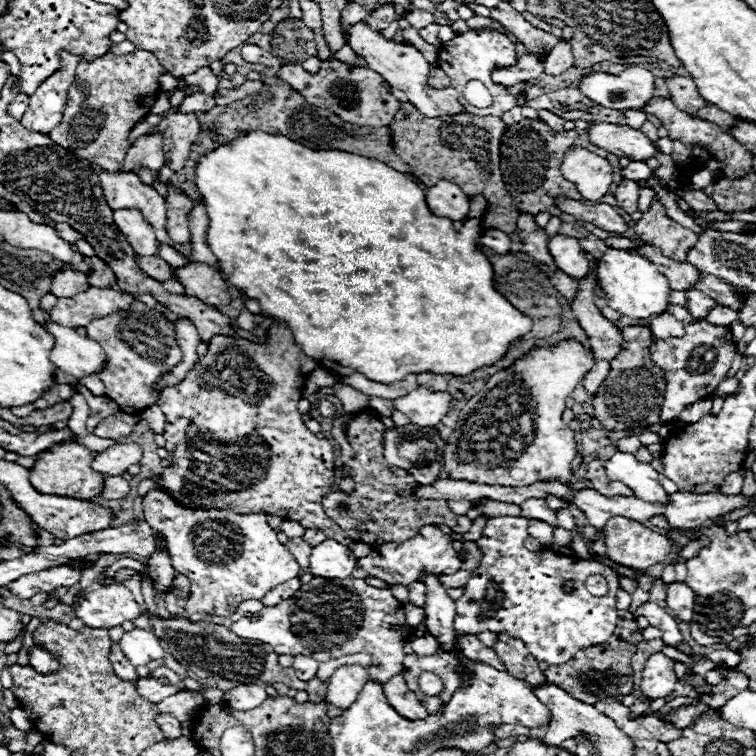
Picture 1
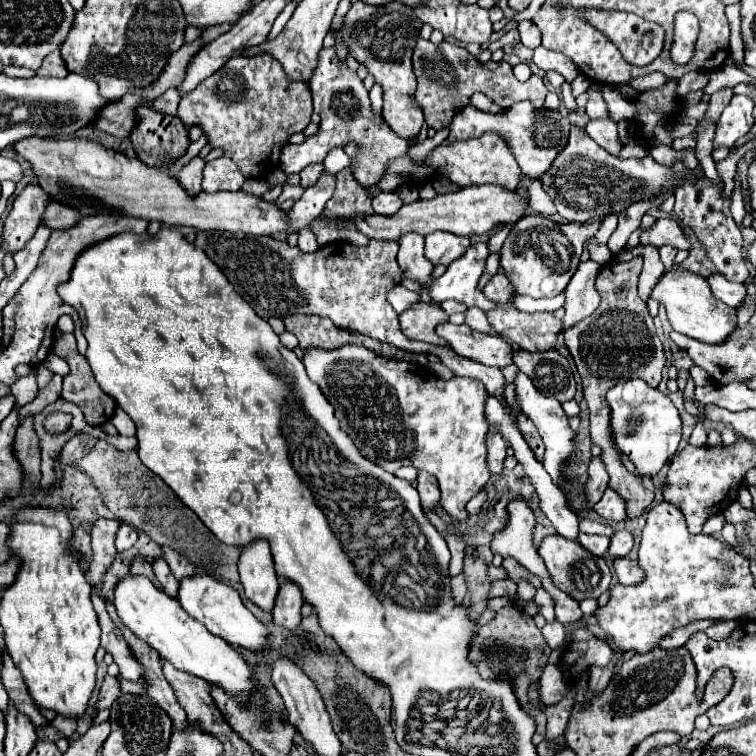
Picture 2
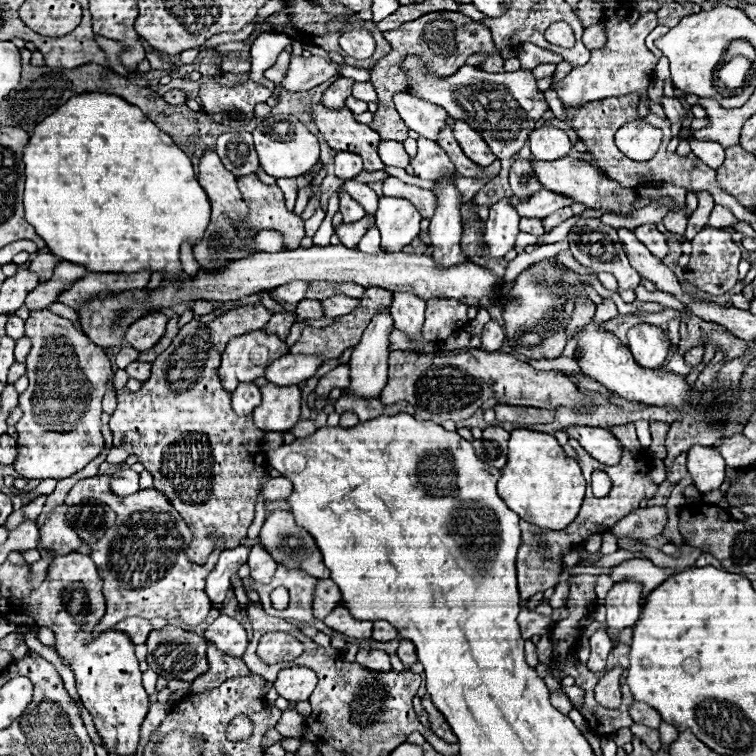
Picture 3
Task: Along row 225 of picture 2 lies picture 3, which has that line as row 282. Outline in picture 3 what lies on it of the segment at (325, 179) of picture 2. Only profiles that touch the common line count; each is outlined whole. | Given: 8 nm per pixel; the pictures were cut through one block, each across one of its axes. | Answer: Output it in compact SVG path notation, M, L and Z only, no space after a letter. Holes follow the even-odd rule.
M294 280L290 284L284 284L284 286L278 286L274 290L274 296L282 302L290 302L290 304L298 304L300 300L306 298L306 290L308 290L308 282L304 280Z

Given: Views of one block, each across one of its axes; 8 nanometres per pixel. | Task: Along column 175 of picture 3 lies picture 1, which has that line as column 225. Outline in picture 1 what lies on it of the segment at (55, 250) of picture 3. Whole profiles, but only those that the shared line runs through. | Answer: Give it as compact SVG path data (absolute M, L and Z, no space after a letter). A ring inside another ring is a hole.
M248 132L248 134L238 136L238 138L234 138L232 142L228 142L228 146L222 144L222 146L218 146L218 148L212 150L212 152L202 154L202 156L198 158L198 164L196 164L196 170L194 170L194 184L196 184L196 190L198 190L198 194L200 194L200 202L206 206L206 214L208 214L206 244L208 244L208 248L214 252L214 256L222 262L220 268L222 268L222 276L226 278L226 282L230 282L234 288L242 290L248 298L258 300L264 314L268 314L268 316L272 316L272 318L278 318L278 320L286 322L286 326L288 326L290 332L294 334L294 342L296 342L306 354L310 354L312 358L318 358L318 362L320 362L324 368L332 370L332 372L338 374L338 376L346 376L346 374L360 372L360 374L368 376L370 380L384 382L384 384L390 384L390 382L394 382L394 380L402 380L402 378L404 378L406 374L410 374L410 372L420 374L420 372L428 372L428 370L432 370L432 372L436 372L436 374L464 376L464 374L470 374L472 370L476 370L476 368L480 368L480 366L490 366L490 364L498 362L498 360L504 356L504 352L506 352L506 348L508 348L508 342L510 342L510 340L516 340L516 338L522 336L522 334L526 334L526 332L530 330L530 326L532 326L532 320L530 320L528 316L520 314L514 306L510 306L510 302L508 302L506 298L502 298L502 294L498 294L498 292L494 290L494 286L492 286L492 264L488 262L488 258L486 258L480 250L476 250L476 238L480 236L482 220L480 220L480 218L470 218L470 220L466 220L466 224L460 228L460 232L456 232L454 226L452 226L452 220L448 220L448 218L438 218L438 216L434 216L434 214L430 212L430 208L428 208L428 204L426 204L424 188L422 188L418 182L414 182L410 174L396 172L396 170L392 170L390 166L386 166L386 164L382 164L382 162L374 162L372 158L362 158L362 156L358 156L358 154L346 154L344 150L310 150L310 148L306 148L306 146L302 146L302 144L298 144L298 142L290 140L290 138L286 138L286 136L280 136L280 134Z

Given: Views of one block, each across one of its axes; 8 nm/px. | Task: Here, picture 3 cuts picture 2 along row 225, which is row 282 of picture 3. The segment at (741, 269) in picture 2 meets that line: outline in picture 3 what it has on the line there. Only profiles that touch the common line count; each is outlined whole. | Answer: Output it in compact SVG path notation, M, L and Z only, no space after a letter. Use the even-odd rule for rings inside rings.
M702 228L692 240L692 254L686 270L686 282L694 284L702 292L712 296L720 296L736 286L738 282L738 262L740 262L740 246L730 238L730 232L722 228Z

